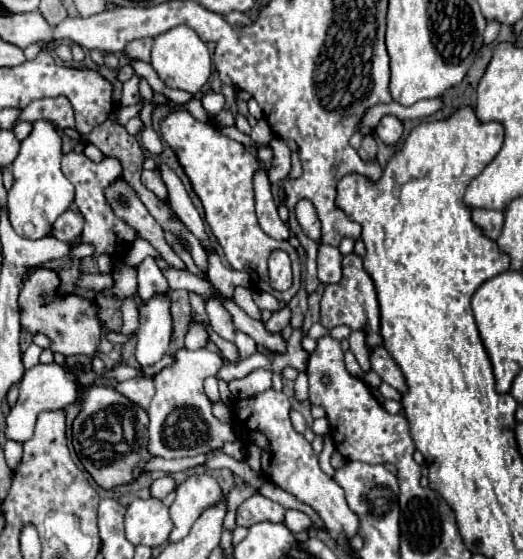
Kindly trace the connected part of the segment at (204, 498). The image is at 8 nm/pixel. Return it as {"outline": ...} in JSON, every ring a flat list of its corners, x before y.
{"outline":[[194,475,180,483,180,487,176,489,176,501,170,505,170,517,174,521,170,543,186,537,202,511,218,505,222,495,224,493,220,485,210,475]]}

